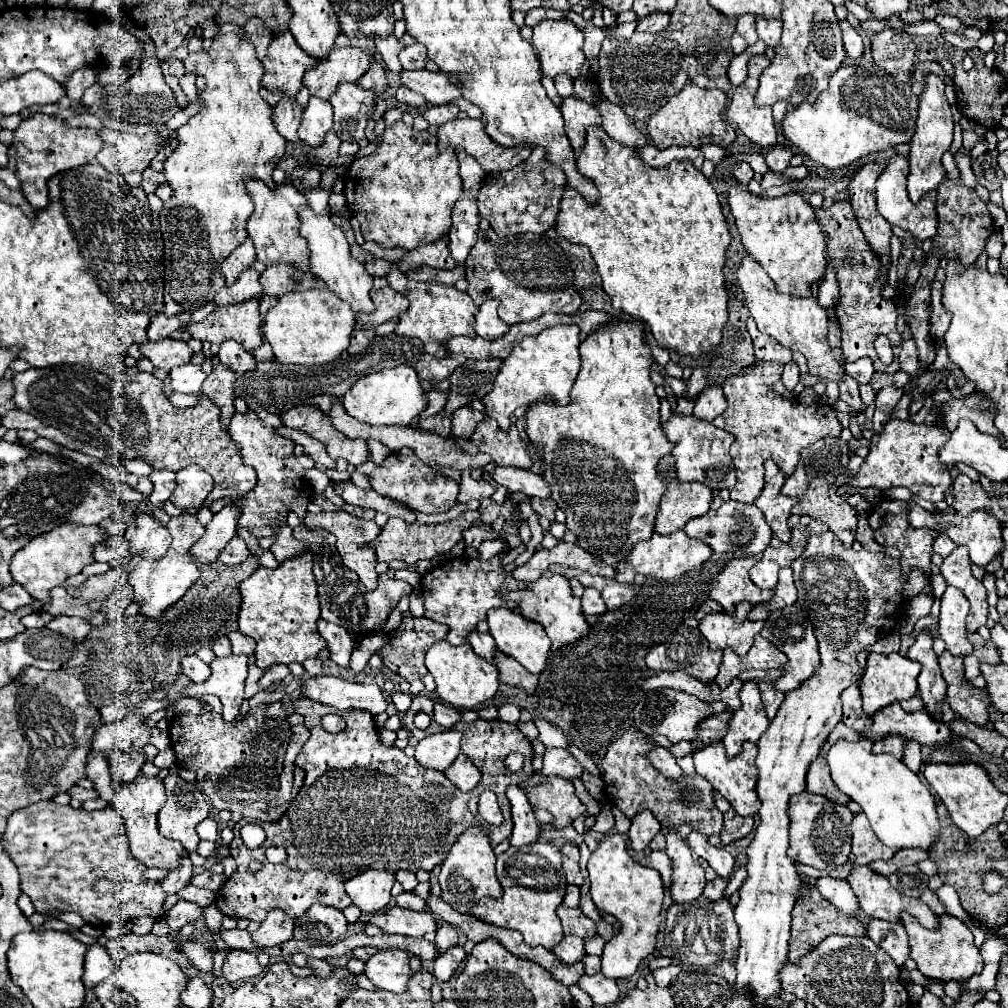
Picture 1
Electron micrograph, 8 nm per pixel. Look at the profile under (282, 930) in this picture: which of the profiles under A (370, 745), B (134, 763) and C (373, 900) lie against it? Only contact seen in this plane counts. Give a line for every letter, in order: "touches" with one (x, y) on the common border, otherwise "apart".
A: touches (278, 908)
B: apart
C: apart

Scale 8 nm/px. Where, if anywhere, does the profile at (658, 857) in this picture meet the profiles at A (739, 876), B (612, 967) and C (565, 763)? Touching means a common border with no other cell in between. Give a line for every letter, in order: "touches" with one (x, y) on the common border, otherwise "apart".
A: apart
B: touches (647, 865)
C: apart

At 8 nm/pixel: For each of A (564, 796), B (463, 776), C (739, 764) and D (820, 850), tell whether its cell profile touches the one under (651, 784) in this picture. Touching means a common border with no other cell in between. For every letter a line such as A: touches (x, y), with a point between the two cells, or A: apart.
A: apart
B: apart
C: touches (706, 779)
D: apart

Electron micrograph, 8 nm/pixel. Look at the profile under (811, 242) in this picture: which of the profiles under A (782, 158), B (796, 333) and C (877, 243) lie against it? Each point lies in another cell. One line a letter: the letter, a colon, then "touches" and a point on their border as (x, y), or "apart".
A: apart
B: touches (772, 279)
C: apart

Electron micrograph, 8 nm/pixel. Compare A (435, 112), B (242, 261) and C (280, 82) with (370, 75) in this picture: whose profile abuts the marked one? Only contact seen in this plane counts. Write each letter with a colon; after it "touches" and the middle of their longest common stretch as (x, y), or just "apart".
A: apart
B: apart
C: apart

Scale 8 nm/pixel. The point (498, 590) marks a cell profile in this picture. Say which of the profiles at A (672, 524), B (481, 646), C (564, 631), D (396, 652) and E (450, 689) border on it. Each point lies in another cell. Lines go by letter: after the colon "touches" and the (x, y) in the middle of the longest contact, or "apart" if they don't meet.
A: apart
B: touches (468, 634)
C: touches (518, 590)
D: touches (439, 623)
E: touches (453, 644)

